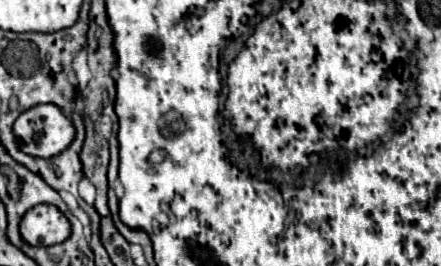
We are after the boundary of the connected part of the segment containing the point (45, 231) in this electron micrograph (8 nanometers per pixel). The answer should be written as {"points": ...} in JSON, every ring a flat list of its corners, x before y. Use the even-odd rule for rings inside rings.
{"points":[[38,204,24,214,20,222,20,236,30,246,60,244,70,236,70,222,56,206]]}

